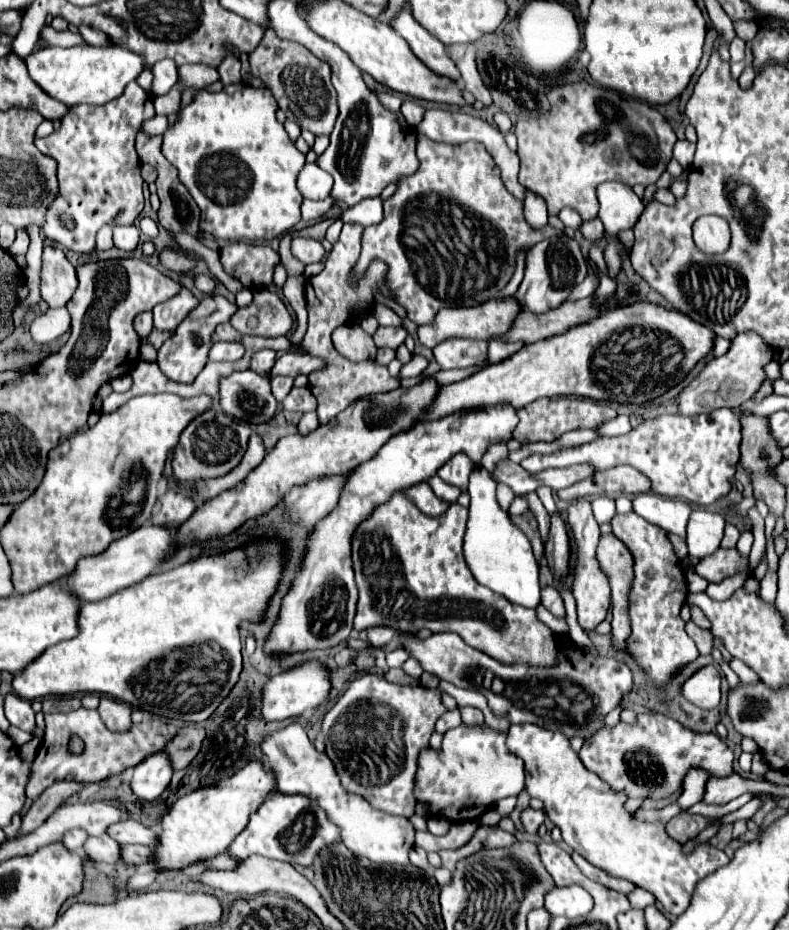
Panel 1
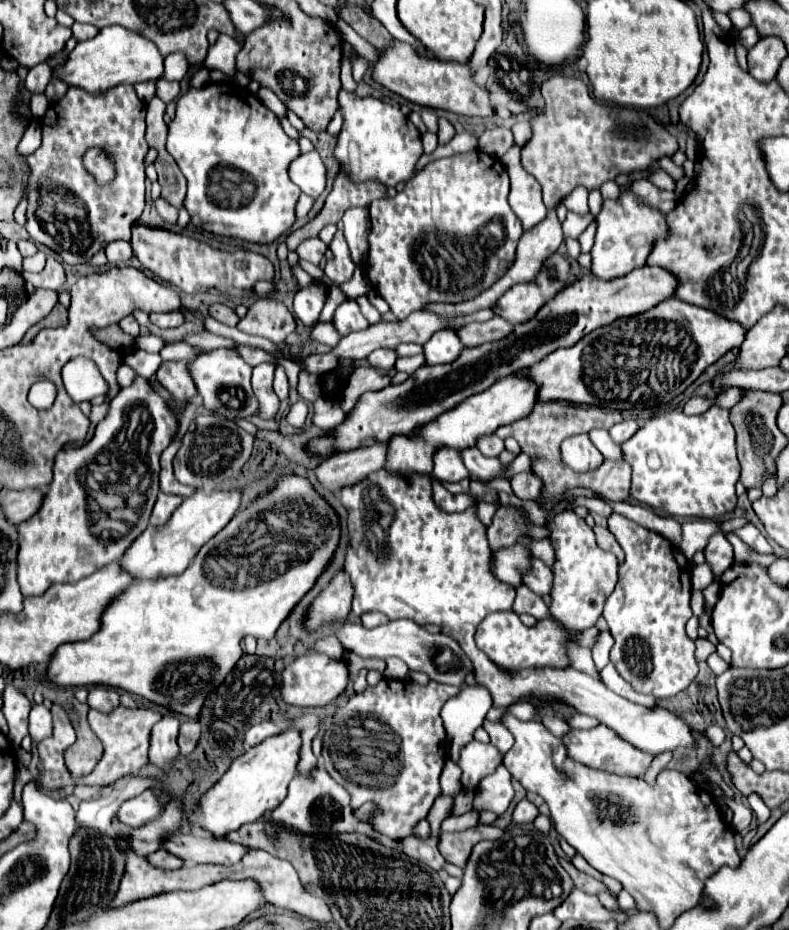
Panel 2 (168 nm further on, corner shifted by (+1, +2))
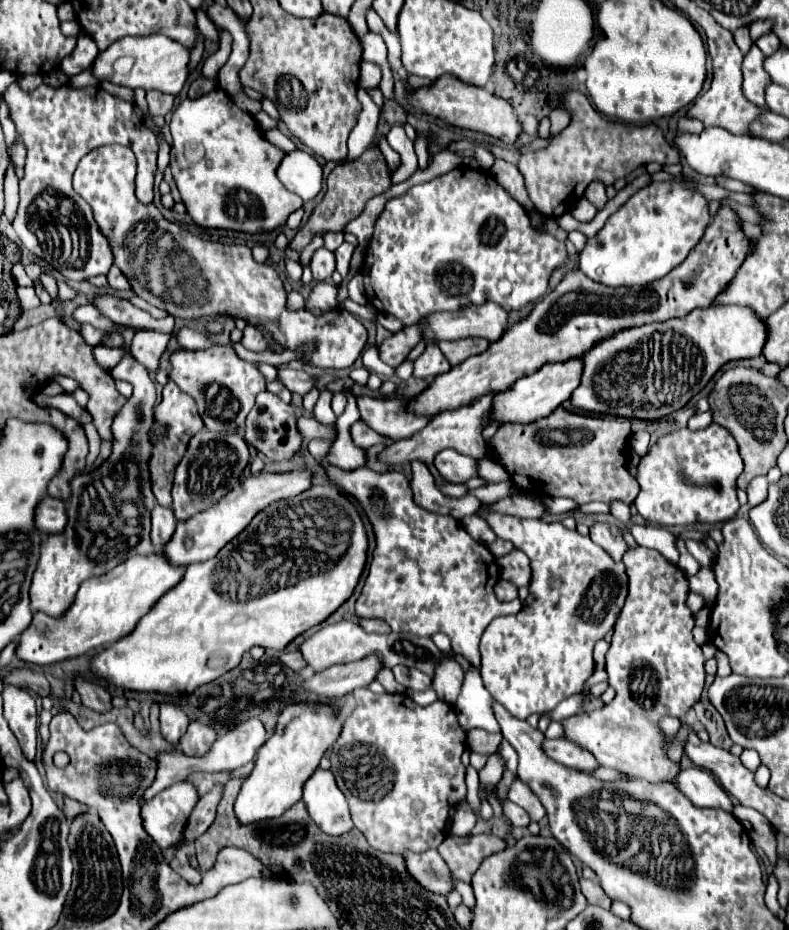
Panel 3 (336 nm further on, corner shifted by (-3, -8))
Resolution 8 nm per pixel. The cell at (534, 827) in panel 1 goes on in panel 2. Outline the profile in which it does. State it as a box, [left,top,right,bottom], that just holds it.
[514,799,538,825]

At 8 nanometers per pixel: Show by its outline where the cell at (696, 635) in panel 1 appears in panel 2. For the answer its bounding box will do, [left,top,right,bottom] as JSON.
[696,639,716,661]

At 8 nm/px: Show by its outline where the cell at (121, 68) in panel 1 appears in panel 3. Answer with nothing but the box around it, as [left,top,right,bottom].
[92,35,190,93]

